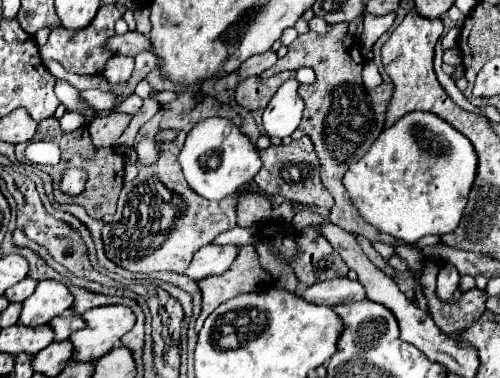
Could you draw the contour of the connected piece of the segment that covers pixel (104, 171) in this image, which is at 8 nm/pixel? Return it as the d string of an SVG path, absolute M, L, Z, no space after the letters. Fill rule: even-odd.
M50 116L50 118L46 118L46 120L40 122L38 136L34 136L34 140L54 142L62 150L62 158L60 158L60 162L56 166L42 166L42 170L48 172L54 178L54 182L62 180L62 172L66 168L80 168L80 170L86 170L86 174L88 174L86 188L84 188L82 194L78 194L78 196L64 196L64 200L58 200L58 202L80 204L80 206L86 208L86 212L92 218L104 218L104 216L116 212L118 194L120 194L120 190L124 186L124 156L120 152L114 152L112 148L96 148L92 144L88 126L80 126L74 132L64 132L60 128L60 120L54 118L54 116ZM66 198L70 198L70 200L66 200Z

